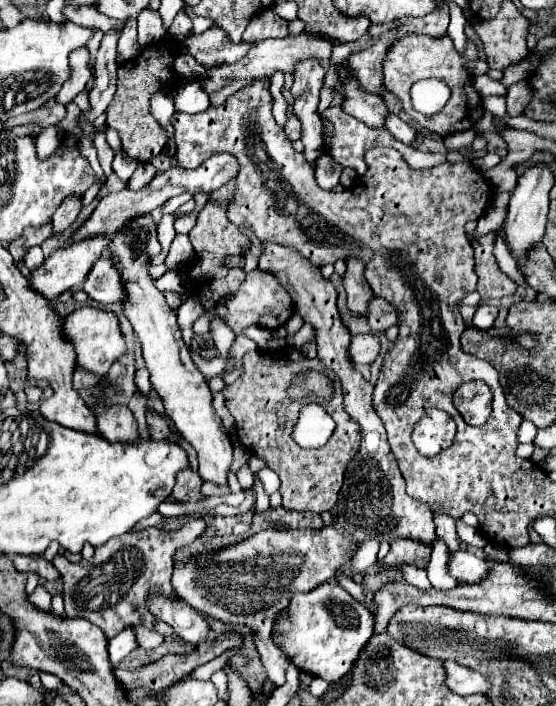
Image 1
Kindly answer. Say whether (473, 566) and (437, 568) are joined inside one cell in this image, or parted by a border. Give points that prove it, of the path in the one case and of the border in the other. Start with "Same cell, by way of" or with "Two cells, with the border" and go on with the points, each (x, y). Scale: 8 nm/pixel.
Two cells, with the border (450, 558), (448, 565), (449, 572), (458, 582)

